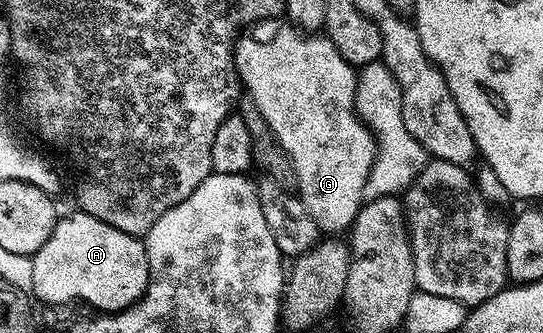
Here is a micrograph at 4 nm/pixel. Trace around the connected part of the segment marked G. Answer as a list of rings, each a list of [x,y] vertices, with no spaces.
[[[295,29],[280,30],[273,38],[259,42],[244,38],[235,43],[236,73],[246,87],[247,97],[262,112],[272,135],[292,158],[296,190],[303,213],[314,220],[325,235],[340,236],[351,227],[366,199],[364,189],[376,155],[376,142],[367,126],[356,116],[357,71],[334,48],[326,36],[305,36]]]

